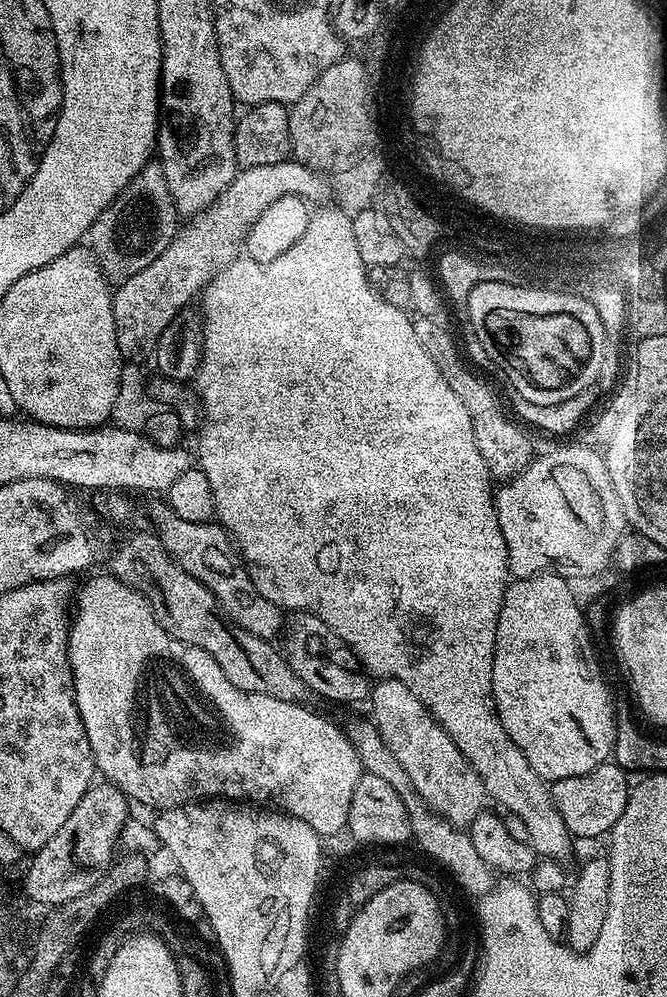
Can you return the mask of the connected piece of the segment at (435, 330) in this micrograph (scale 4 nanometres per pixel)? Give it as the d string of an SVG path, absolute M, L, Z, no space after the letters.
M444 309L426 310L417 317L414 316L411 321L411 330L418 341L418 346L425 350L441 381L458 398L466 414L470 416L478 454L486 462L489 476L500 482L510 480L534 459L532 444L528 441L527 434L523 432L525 429L515 419L512 421L504 417L504 412L500 409L500 400L492 393L491 386L464 366L451 333L450 318Z

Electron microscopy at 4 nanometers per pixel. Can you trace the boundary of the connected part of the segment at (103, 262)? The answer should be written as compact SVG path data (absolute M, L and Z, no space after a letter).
M149 162L145 164L144 169L112 199L112 204L106 206L106 210L102 210L102 212L98 214L92 224L92 229L88 232L86 240L90 245L93 258L96 259L98 266L104 272L104 277L108 279L109 282L119 282L126 278L134 278L134 274L138 274L138 270L146 270L146 266L150 266L150 262L154 262L154 258L158 258L158 254L162 254L162 250L166 250L166 246L170 246L170 242L175 238L178 231L178 223L176 224L176 220L178 221L176 204L172 201L172 195L166 186L164 171L155 163Z

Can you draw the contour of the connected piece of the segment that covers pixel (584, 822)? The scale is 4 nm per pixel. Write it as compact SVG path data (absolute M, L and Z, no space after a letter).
M605 762L586 774L555 781L550 788L552 801L558 814L562 814L562 822L566 822L569 833L576 838L581 836L584 840L611 833L619 822L624 804L628 800L628 780L629 773L624 769L619 768L614 762Z

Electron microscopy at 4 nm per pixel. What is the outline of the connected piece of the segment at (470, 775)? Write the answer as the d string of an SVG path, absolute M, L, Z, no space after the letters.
M397 681L376 684L370 692L370 716L382 734L382 742L390 746L390 754L401 764L402 770L406 771L410 778L411 785L433 812L456 827L469 827L478 813L483 811L483 802L486 801L480 776L458 750L458 746L454 746L452 739L440 729L440 725L431 718L426 719L423 711L408 712L404 716L408 724L426 721L420 728L420 736L416 736L412 728L406 729L404 736L392 736L392 694L394 696L396 693L399 693Z

